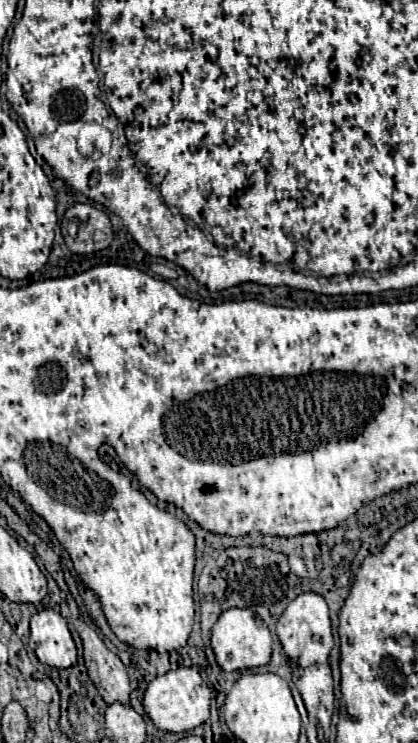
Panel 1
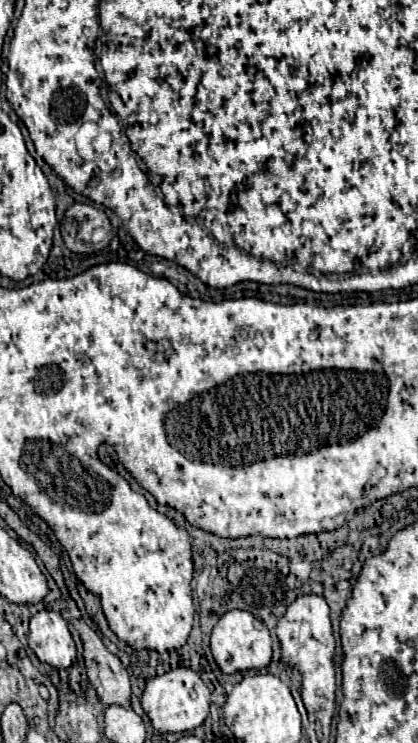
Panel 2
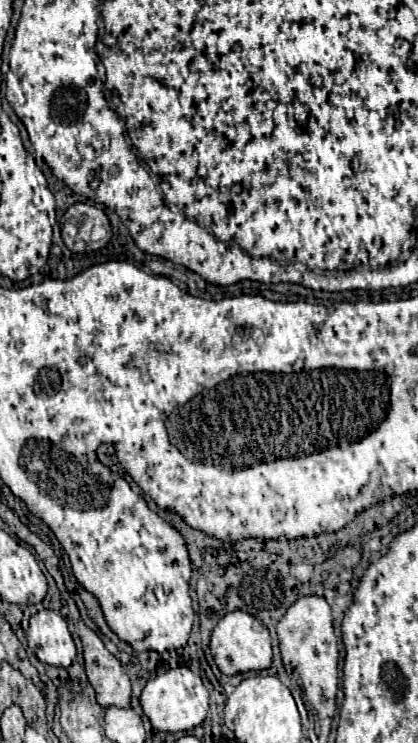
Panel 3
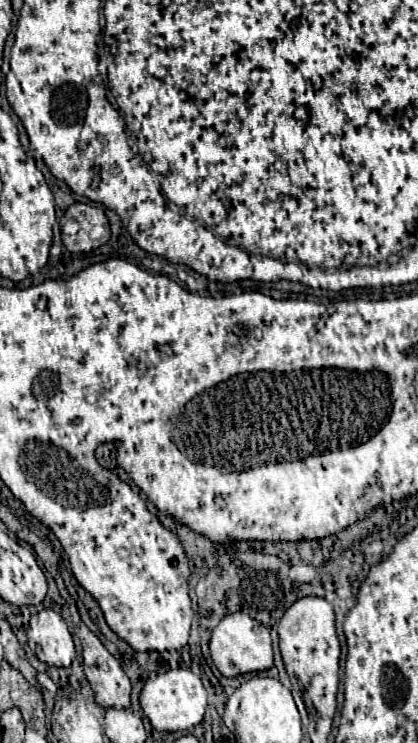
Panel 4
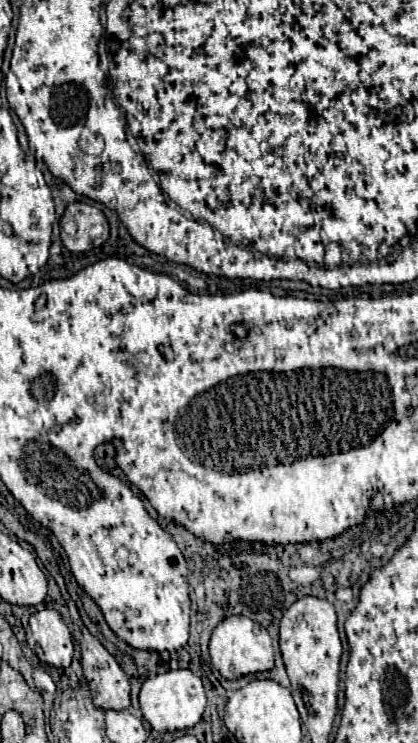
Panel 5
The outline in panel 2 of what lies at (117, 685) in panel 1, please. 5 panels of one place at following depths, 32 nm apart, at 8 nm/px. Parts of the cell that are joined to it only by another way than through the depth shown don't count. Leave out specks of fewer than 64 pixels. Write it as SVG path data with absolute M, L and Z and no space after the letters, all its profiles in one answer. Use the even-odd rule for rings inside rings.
M76 626L84 644L84 662L90 684L94 686L102 704L130 706L130 678L122 662L106 650L102 640L88 626Z

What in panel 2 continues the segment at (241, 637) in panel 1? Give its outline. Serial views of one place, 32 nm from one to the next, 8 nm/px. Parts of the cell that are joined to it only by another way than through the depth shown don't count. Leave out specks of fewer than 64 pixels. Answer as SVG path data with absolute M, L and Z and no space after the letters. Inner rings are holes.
M230 610L214 626L210 650L212 650L212 656L218 664L218 668L224 674L234 674L234 672L244 672L244 670L260 670L260 668L266 668L272 660L272 638L270 638L268 628L264 626L264 622L258 620L256 616L252 616L250 612Z

